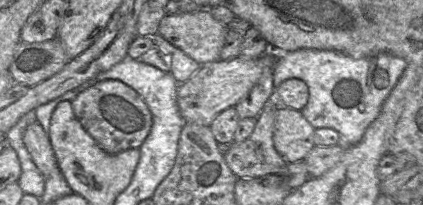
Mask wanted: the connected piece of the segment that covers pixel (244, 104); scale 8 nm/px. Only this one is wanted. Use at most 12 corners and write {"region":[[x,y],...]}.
{"region":[[273,70],[235,105],[239,118],[257,118],[274,98]]}

